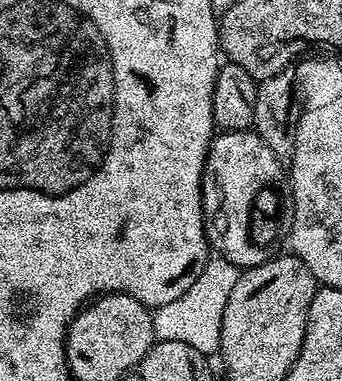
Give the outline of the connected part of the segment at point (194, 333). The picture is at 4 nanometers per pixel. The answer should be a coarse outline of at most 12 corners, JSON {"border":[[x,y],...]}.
{"border":[[210,258],[187,293],[152,312],[154,336],[200,355],[221,346],[241,272]]}

